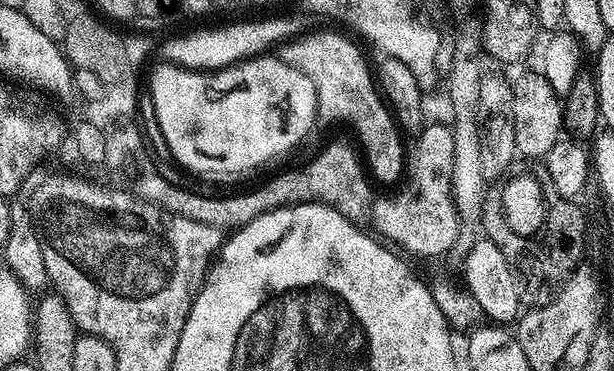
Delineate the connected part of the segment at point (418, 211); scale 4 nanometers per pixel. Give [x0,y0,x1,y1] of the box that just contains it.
[370,123,460,259]

